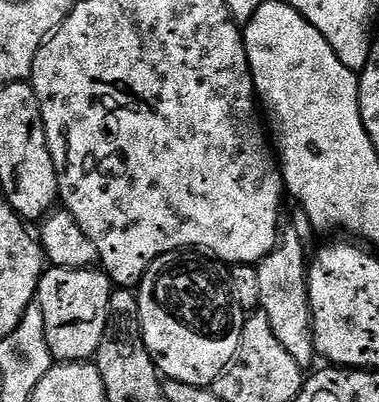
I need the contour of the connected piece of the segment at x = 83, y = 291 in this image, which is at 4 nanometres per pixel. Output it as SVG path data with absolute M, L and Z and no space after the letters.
M52 266L45 269L36 289L38 305L46 320L46 342L57 363L95 359L109 320L108 305L114 287L100 268L75 270Z

